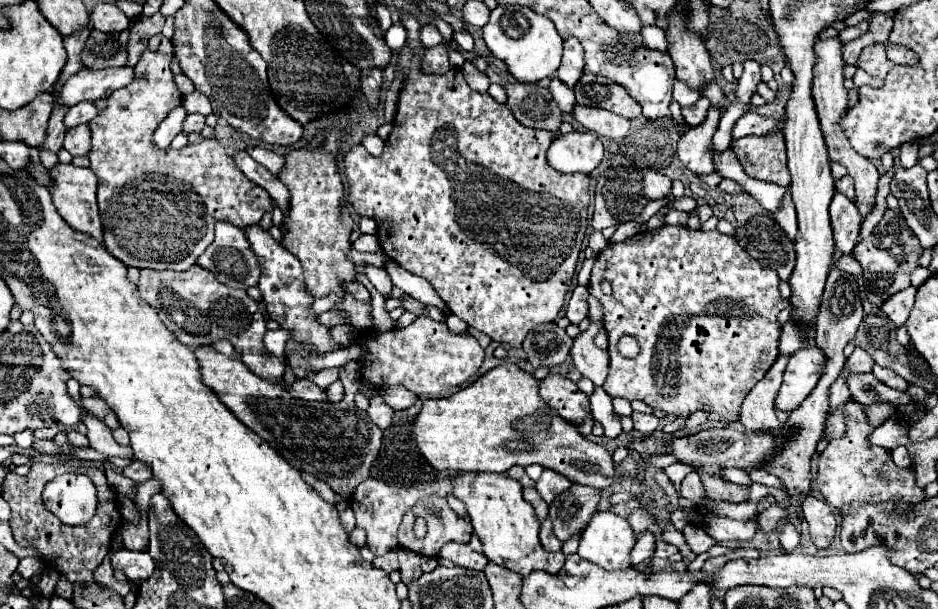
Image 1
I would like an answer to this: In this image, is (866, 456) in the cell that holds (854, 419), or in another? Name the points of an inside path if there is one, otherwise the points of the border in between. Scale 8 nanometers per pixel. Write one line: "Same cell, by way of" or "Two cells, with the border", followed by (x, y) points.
Same cell, by way of (856, 438)

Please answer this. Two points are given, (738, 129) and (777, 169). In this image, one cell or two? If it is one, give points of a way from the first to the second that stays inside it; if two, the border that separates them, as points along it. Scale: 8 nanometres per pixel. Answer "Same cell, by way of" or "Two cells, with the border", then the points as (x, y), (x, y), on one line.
Two cells, with the border (733, 140), (738, 140), (739, 138), (744, 138), (745, 136), (753, 134), (763, 135), (772, 132), (776, 127), (781, 128)

